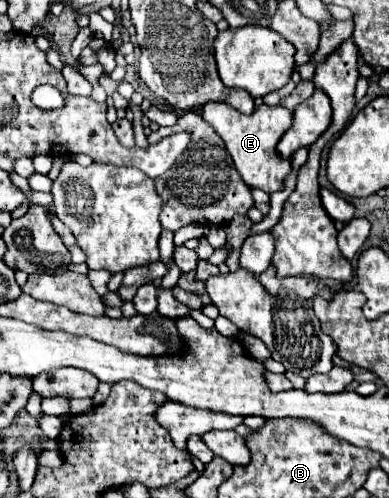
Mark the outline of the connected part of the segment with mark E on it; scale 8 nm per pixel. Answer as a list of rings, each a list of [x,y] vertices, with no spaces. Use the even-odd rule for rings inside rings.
[[[210,101],[208,105],[202,107],[202,117],[214,127],[214,131],[226,143],[226,149],[232,155],[232,161],[248,187],[258,187],[266,193],[274,193],[282,189],[284,177],[290,173],[290,161],[280,159],[276,155],[276,143],[292,127],[294,121],[292,111],[288,111],[282,105],[274,105],[274,107],[260,105],[254,109],[254,113],[244,115],[226,103]]]

